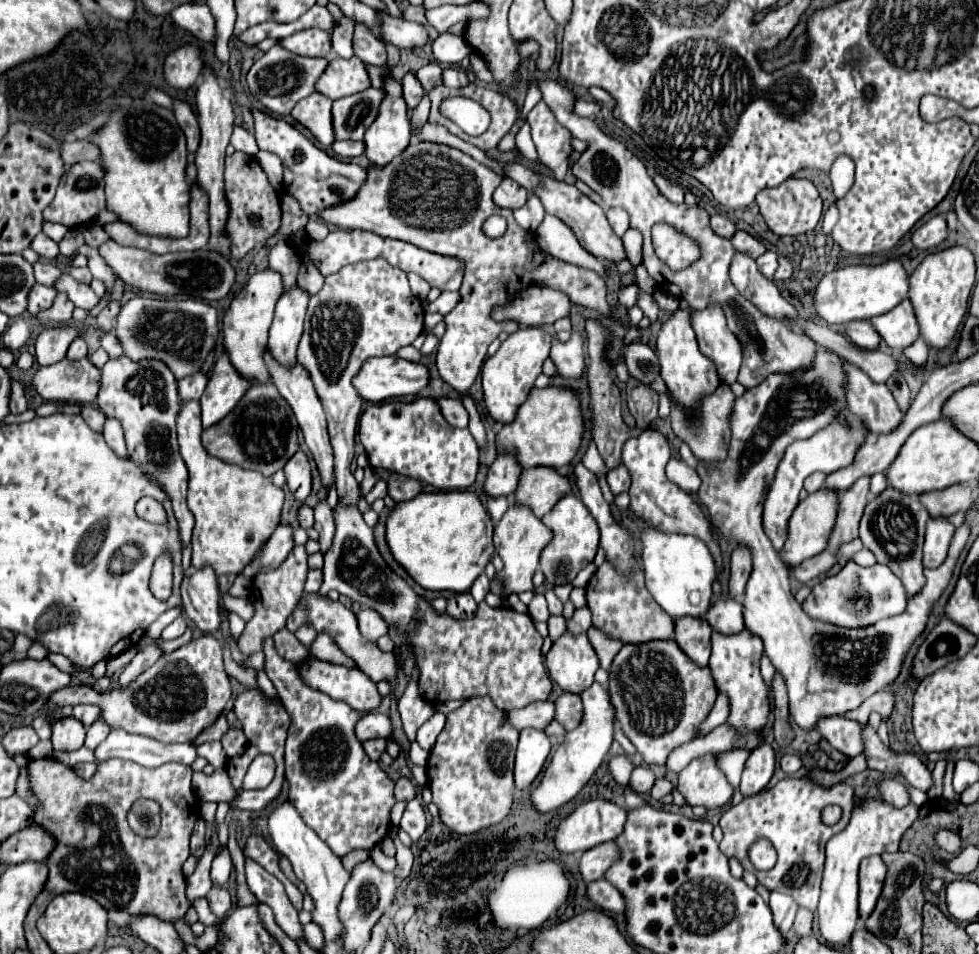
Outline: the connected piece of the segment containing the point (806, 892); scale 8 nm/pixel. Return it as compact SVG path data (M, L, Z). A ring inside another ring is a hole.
M784 777L774 787L758 795L744 797L738 805L730 807L722 815L720 827L724 831L724 839L720 843L720 851L728 857L738 857L742 867L752 871L758 883L764 885L768 891L786 893L800 907L814 911L820 897L824 843L846 827L846 823L850 821L852 805L854 805L854 791L848 783L838 783L832 785L830 789L824 789L820 785L814 785L806 777ZM826 805L842 807L842 817L832 827L822 823L822 809ZM758 839L768 839L778 851L778 861L770 871L754 869L754 865L748 859L748 849Z

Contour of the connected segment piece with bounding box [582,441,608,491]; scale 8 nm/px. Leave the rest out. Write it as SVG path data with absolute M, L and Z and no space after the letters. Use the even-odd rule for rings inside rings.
M590 441L586 453L582 455L582 463L584 463L586 469L590 469L590 471L596 475L596 479L598 479L598 483L600 483L600 489L606 491L606 489L608 489L608 483L606 483L606 471L608 471L608 469L594 441Z

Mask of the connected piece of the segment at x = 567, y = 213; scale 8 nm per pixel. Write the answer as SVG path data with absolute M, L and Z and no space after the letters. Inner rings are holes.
M544 177L542 179L542 187L534 189L534 193L540 197L540 201L544 203L544 209L556 217L560 217L562 221L566 221L566 225L570 225L570 229L576 233L580 245L586 247L586 251L590 251L592 255L612 261L612 263L620 263L622 259L626 259L626 251L624 251L624 243L622 239L612 231L606 213L602 211L600 205L596 205L592 199L588 199L584 193L580 193L576 189L576 185L568 185L568 183L560 183L552 177Z

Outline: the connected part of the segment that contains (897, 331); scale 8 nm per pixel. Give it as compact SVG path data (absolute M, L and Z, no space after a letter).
M902 299L890 313L870 319L872 327L892 349L906 349L918 339L918 323L908 299Z

